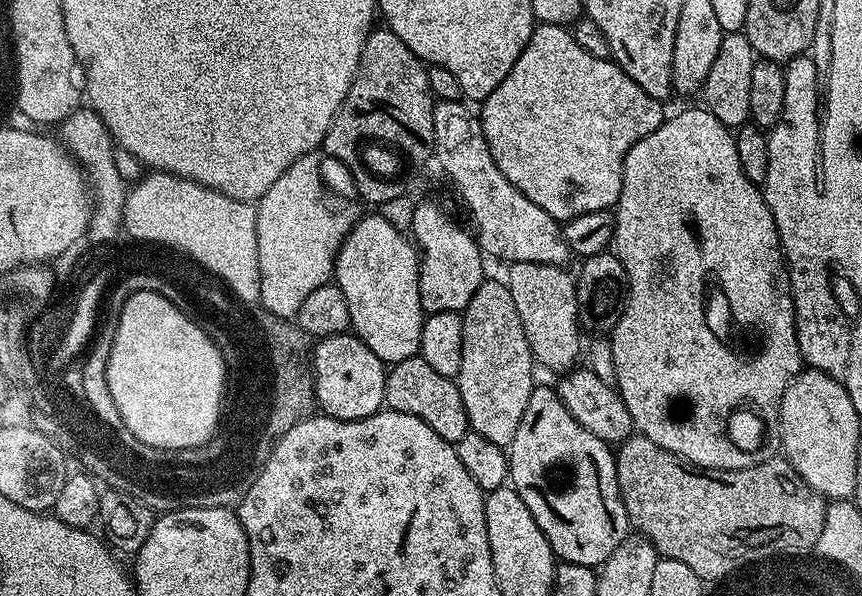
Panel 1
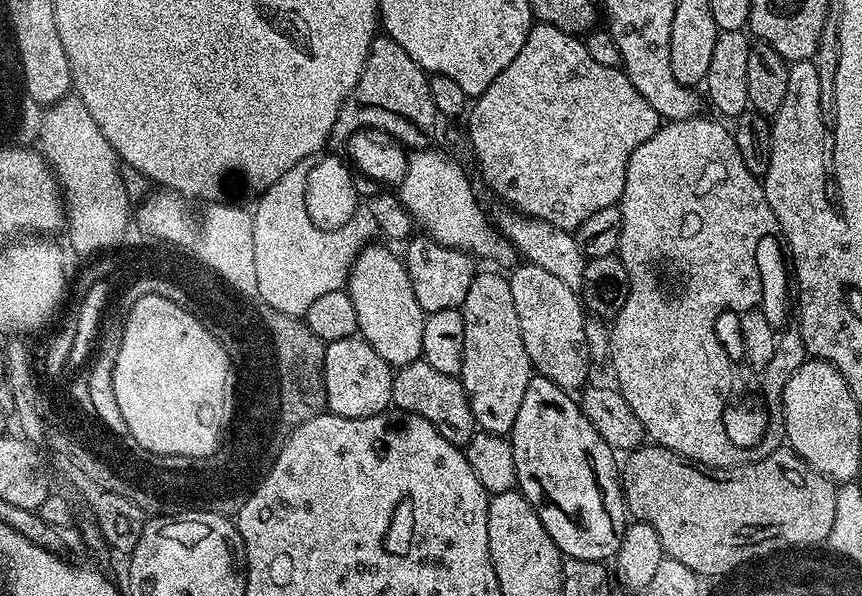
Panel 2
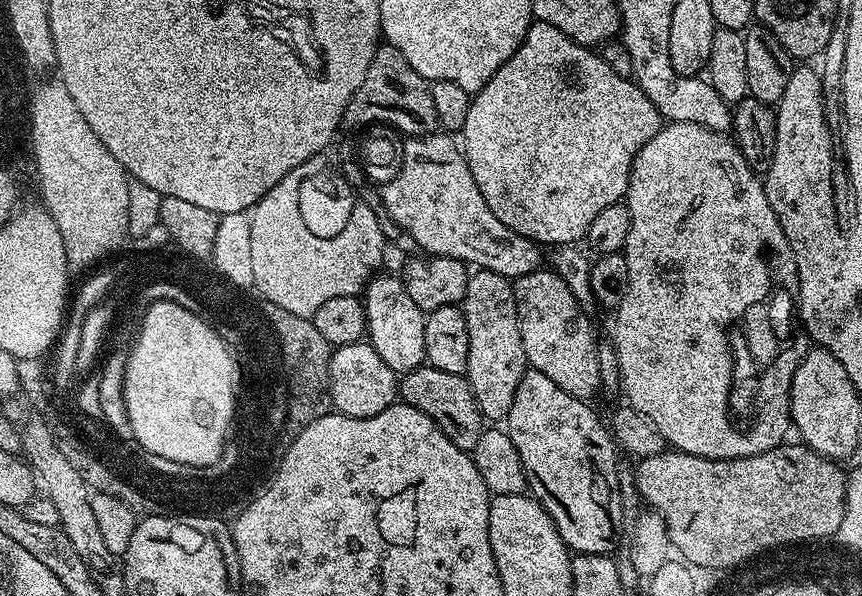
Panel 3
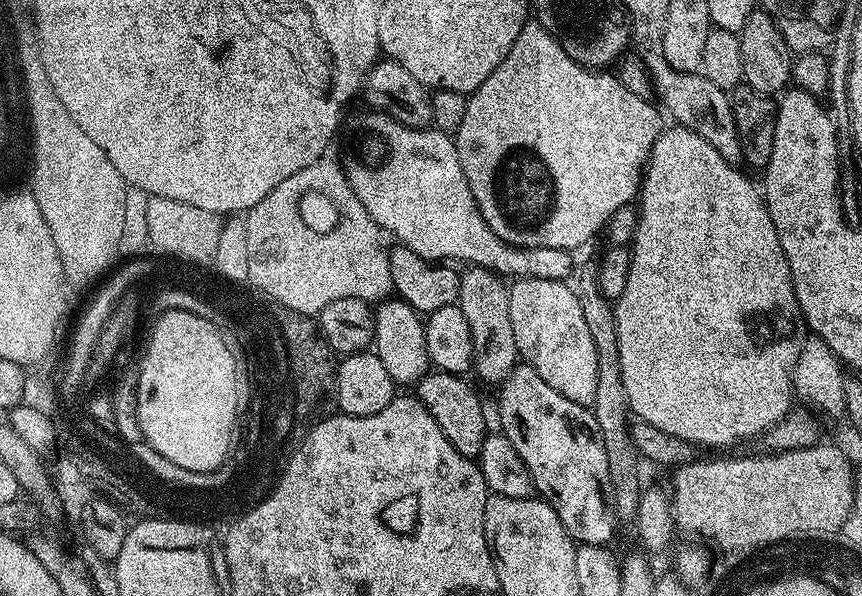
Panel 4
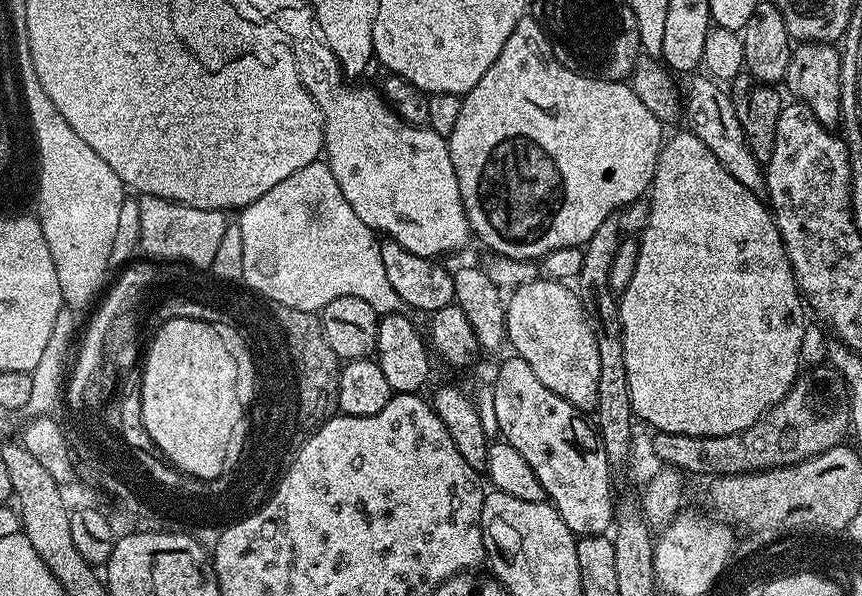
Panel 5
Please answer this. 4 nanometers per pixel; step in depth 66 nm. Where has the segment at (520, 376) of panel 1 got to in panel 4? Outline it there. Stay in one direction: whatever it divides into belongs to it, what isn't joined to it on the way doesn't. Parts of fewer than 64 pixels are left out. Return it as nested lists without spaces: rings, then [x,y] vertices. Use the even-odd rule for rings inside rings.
[[[471,265],[461,273],[457,303],[466,315],[474,340],[473,369],[475,375],[478,374],[493,386],[503,383],[519,359],[513,326],[510,324],[508,289],[507,283],[497,273],[480,265]]]

